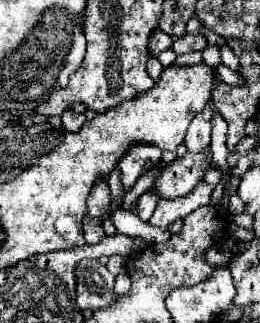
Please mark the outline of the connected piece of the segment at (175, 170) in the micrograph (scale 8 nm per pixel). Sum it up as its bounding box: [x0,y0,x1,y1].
[154,153,208,199]

